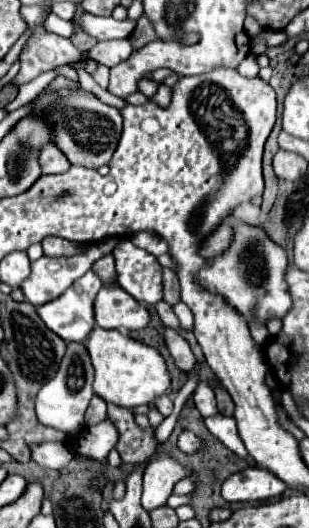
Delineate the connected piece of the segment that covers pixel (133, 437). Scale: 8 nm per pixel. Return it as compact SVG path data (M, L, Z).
M108 404L108 418L114 420L120 432L120 440L116 444L116 450L120 452L120 458L124 462L144 462L150 458L156 450L154 442L154 428L140 430L132 418L132 412L120 406Z

